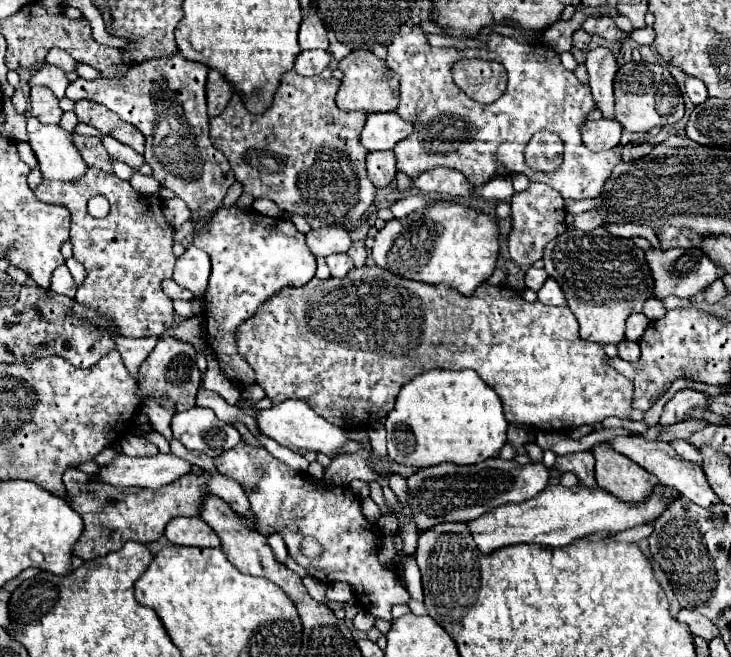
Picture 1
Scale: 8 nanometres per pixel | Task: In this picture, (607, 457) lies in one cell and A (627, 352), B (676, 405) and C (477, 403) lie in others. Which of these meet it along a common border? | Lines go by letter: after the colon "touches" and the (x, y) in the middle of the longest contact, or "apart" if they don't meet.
A: apart
B: apart
C: apart

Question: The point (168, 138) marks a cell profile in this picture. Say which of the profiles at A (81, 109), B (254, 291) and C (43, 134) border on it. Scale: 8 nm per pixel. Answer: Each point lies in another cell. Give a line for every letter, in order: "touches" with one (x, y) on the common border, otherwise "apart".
A: touches (119, 118)
B: touches (206, 230)
C: apart

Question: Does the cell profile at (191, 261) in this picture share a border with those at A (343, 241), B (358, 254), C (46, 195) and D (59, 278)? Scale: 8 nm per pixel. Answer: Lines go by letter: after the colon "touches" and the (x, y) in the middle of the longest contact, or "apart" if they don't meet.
A: apart
B: apart
C: touches (173, 267)
D: apart

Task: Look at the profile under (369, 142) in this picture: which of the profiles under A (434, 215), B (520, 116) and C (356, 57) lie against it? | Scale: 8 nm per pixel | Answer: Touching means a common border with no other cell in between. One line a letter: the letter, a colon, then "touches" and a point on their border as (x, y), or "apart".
A: apart
B: touches (406, 121)
C: touches (381, 112)

